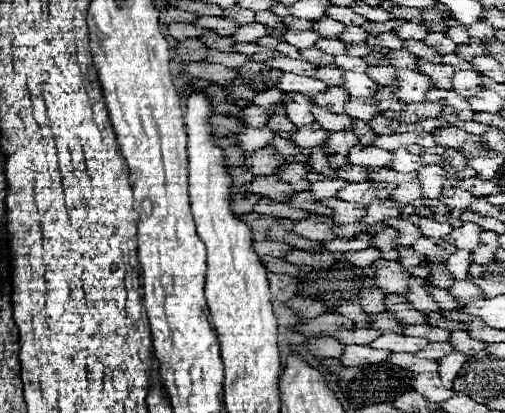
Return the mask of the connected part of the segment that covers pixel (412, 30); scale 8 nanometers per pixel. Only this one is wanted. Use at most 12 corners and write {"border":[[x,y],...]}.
{"border":[[403,22],[391,32],[401,40],[423,40],[427,28],[415,22]]}

